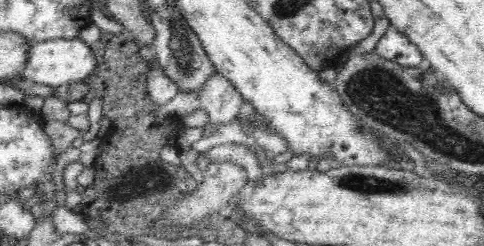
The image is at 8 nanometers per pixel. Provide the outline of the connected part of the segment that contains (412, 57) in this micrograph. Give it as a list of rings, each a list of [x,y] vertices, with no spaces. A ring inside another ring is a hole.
[[[392,25],[378,41],[375,50],[382,58],[404,67],[425,66],[424,57],[418,46]]]

